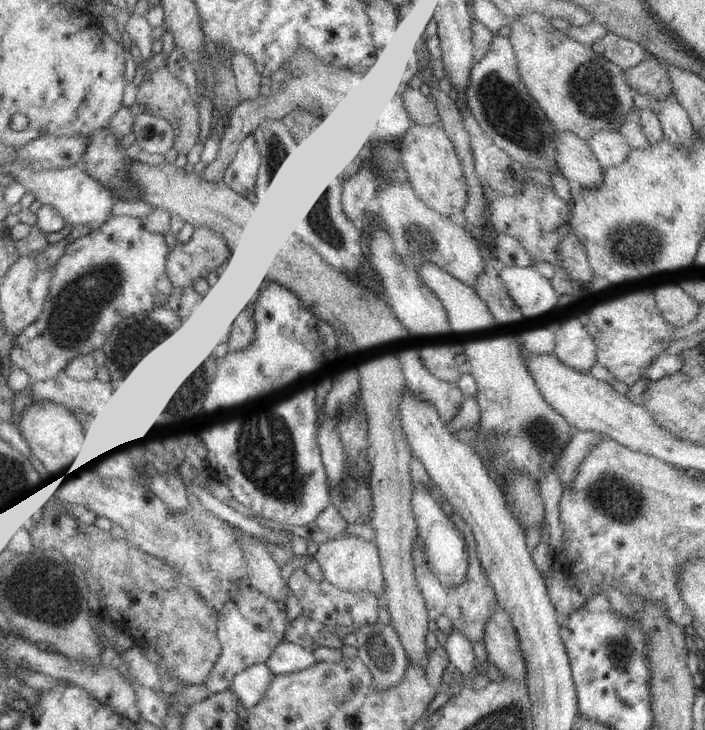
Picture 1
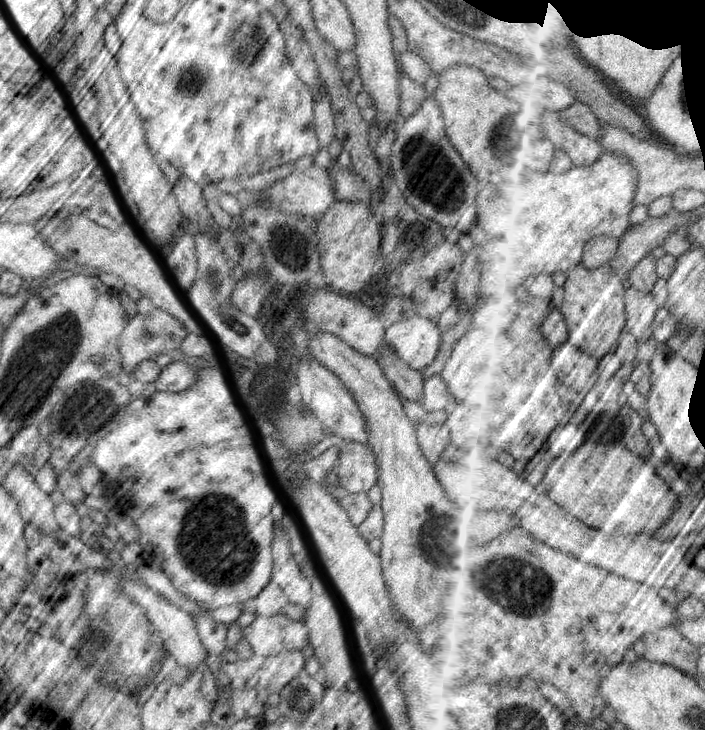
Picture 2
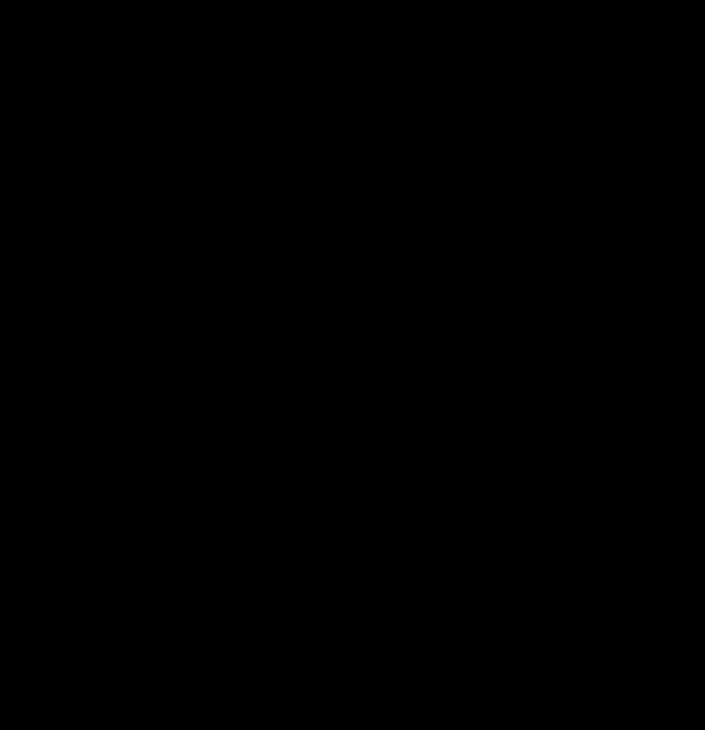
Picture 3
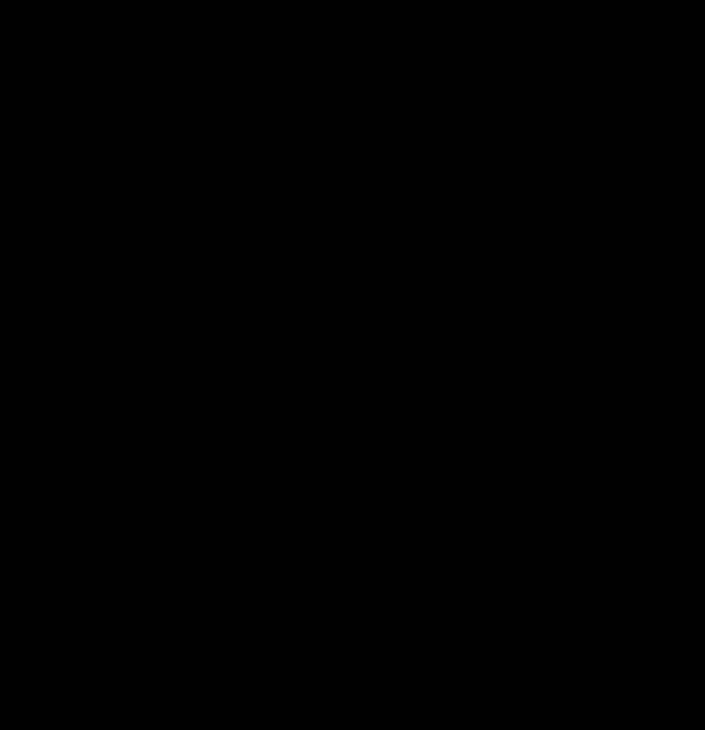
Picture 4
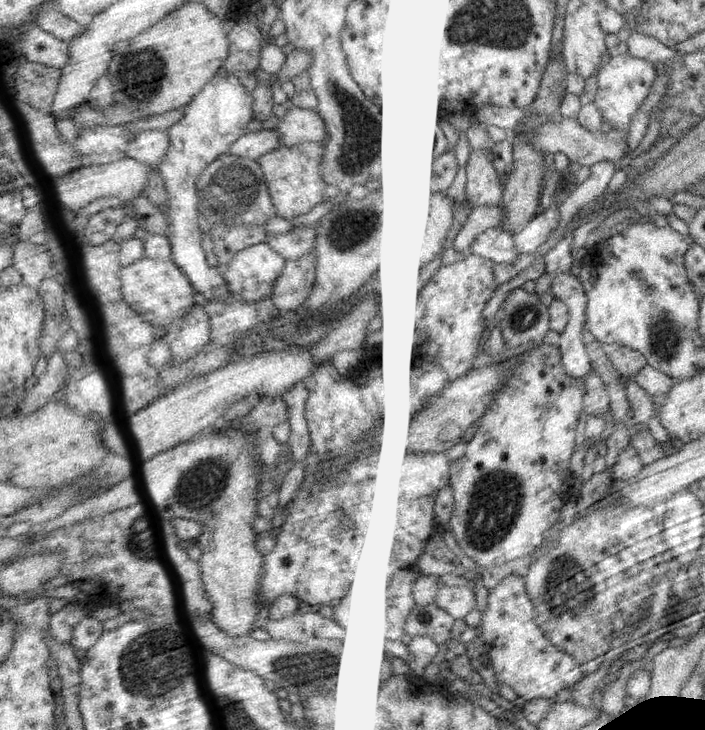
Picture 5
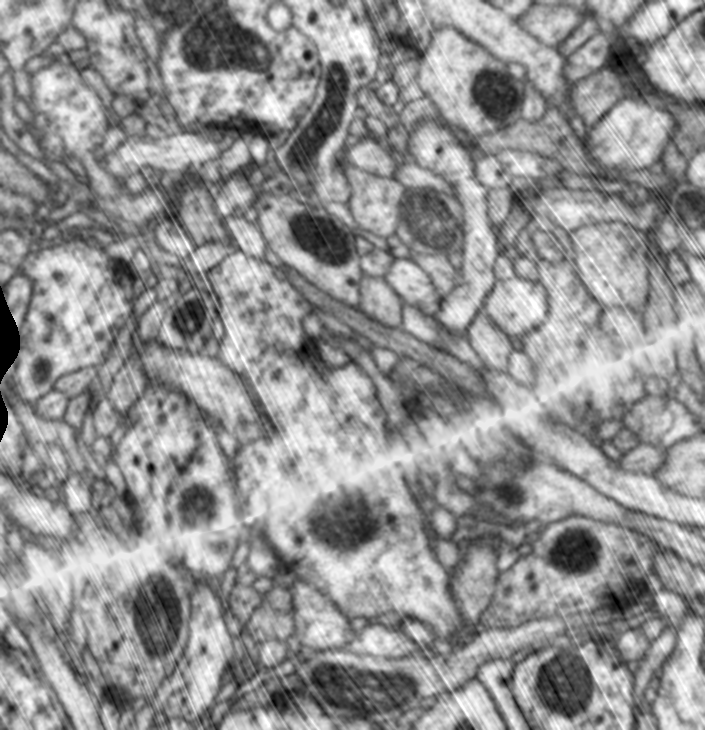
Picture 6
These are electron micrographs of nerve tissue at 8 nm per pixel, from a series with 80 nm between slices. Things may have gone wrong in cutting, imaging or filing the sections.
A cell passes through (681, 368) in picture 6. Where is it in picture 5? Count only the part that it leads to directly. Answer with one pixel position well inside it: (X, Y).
(52, 292)

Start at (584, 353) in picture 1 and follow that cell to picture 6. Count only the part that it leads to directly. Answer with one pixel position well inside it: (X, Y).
(489, 343)

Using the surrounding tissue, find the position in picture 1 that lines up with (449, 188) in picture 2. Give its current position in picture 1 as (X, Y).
(532, 134)

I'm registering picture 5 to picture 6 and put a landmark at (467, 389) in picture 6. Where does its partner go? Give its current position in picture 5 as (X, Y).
(226, 374)

